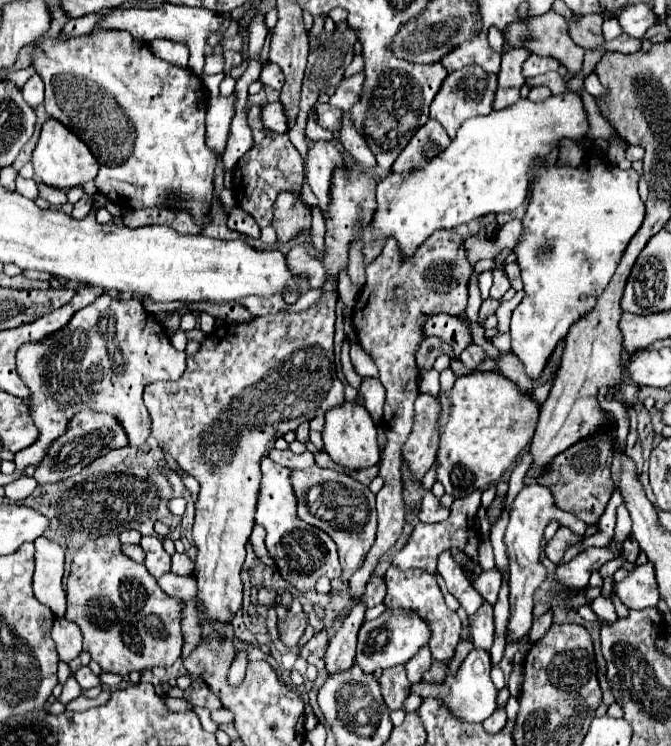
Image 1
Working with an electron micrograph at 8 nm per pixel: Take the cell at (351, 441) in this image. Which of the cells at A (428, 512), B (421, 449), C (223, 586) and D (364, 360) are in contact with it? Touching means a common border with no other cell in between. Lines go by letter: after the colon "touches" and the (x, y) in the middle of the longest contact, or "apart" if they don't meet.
A: apart
B: apart
C: touches (333, 408)
D: apart

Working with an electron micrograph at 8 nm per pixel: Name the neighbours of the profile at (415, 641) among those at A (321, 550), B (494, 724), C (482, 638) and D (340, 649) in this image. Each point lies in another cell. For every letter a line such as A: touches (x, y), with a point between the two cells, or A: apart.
A: apart
B: apart
C: apart
D: touches (356, 643)

